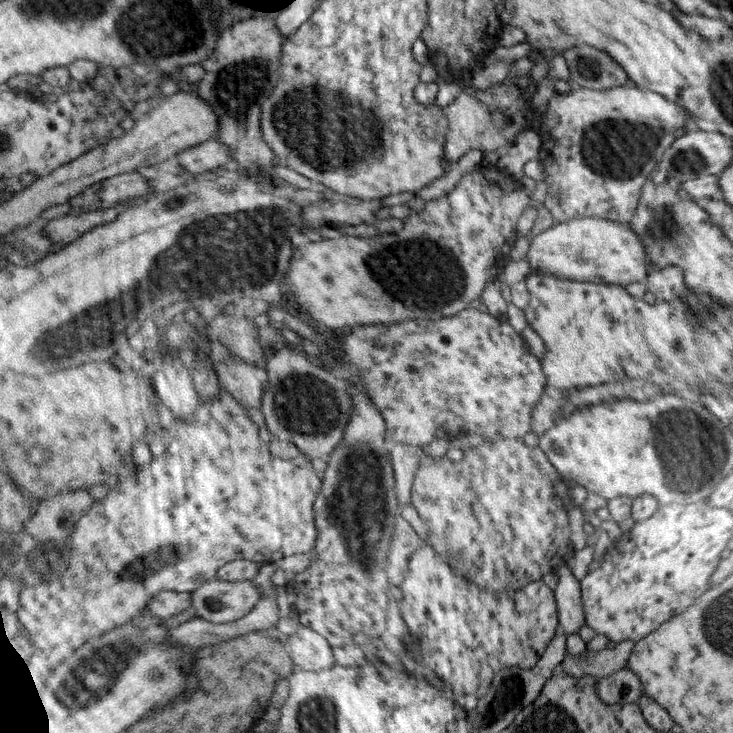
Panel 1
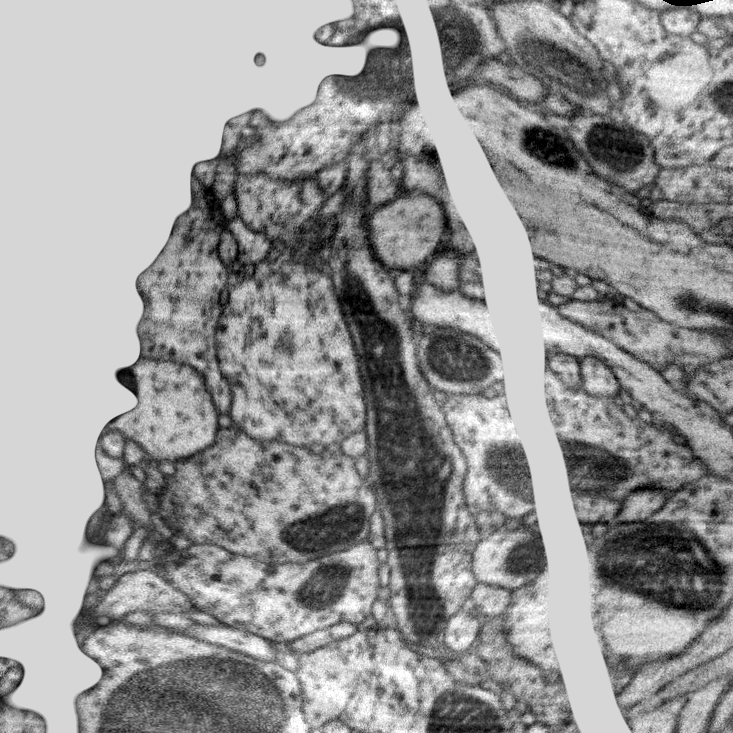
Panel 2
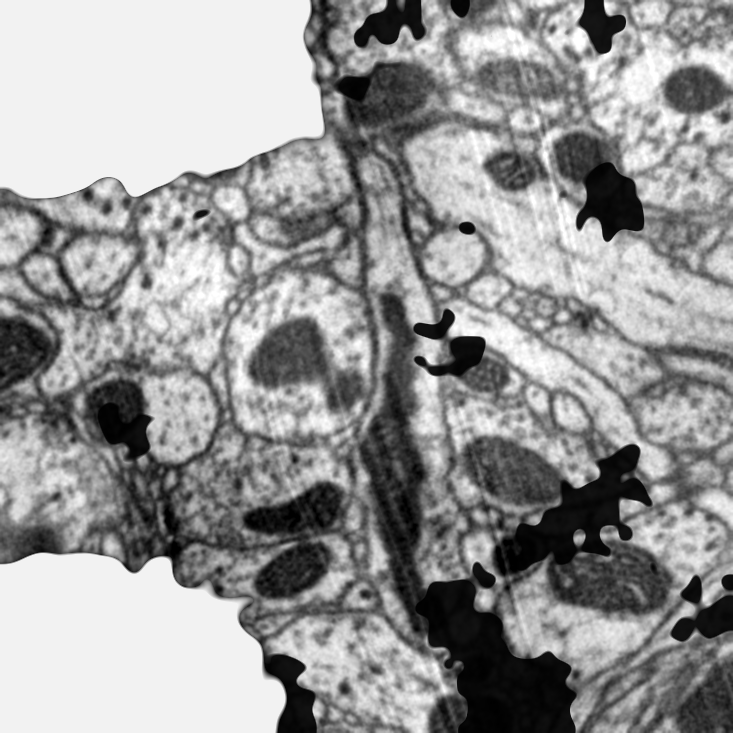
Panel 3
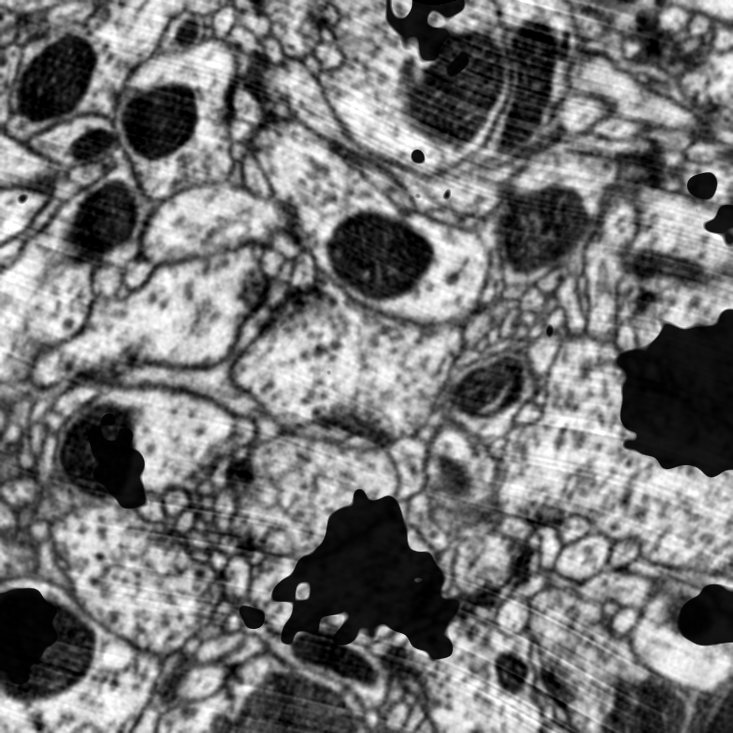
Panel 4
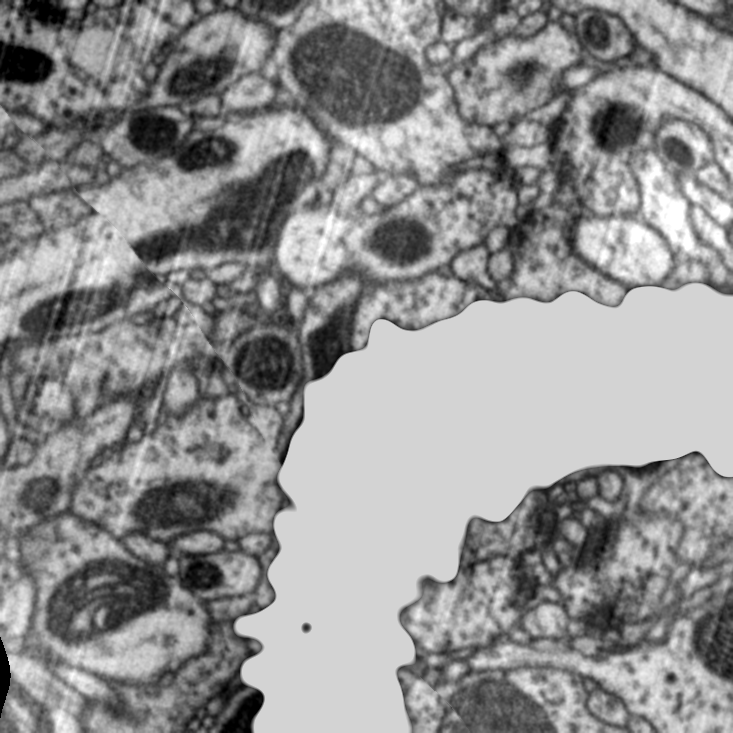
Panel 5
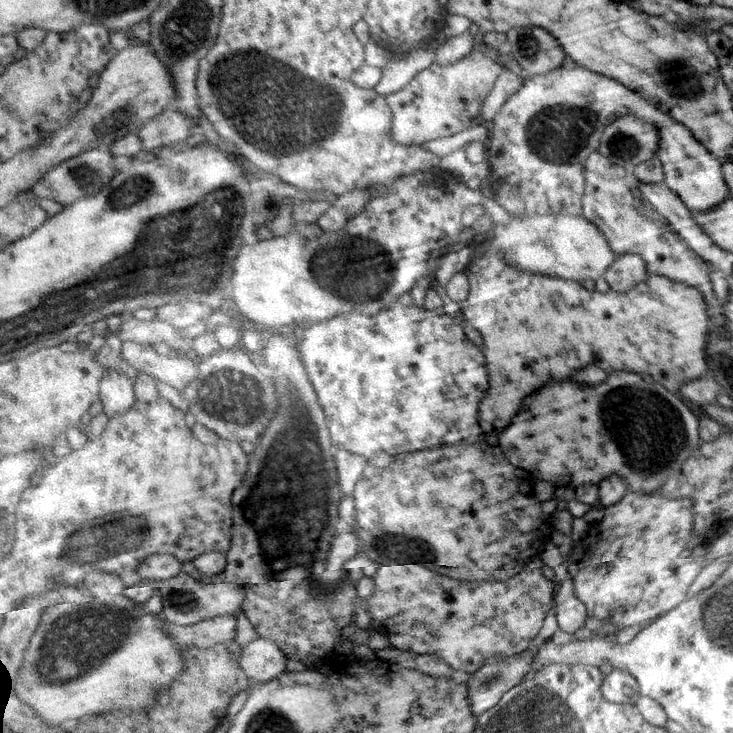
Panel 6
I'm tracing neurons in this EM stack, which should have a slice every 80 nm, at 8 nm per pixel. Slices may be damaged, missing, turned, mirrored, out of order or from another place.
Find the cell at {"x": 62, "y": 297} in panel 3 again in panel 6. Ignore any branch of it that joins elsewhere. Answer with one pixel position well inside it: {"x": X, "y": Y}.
{"x": 628, "y": 271}

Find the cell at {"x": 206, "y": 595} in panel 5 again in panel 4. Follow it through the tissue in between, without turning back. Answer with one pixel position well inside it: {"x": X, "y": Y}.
{"x": 580, "y": 559}

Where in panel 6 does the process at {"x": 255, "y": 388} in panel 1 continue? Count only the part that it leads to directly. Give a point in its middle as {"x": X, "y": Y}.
{"x": 177, "y": 370}

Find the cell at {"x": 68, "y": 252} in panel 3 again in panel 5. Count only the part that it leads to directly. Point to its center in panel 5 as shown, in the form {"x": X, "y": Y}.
{"x": 640, "y": 257}

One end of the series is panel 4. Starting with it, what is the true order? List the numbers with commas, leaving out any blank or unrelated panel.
4, 1, 6, 5, 2, 3

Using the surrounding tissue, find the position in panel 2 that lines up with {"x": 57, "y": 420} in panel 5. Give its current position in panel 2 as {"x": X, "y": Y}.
{"x": 720, "y": 400}

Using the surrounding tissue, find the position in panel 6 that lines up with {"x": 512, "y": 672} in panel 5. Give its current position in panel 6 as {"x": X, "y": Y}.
{"x": 547, "y": 674}

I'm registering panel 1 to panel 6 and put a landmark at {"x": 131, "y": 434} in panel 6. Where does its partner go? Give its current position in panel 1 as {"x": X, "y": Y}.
{"x": 202, "y": 456}

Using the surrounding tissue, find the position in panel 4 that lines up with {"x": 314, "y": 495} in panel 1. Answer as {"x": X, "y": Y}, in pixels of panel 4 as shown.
{"x": 506, "y": 467}

